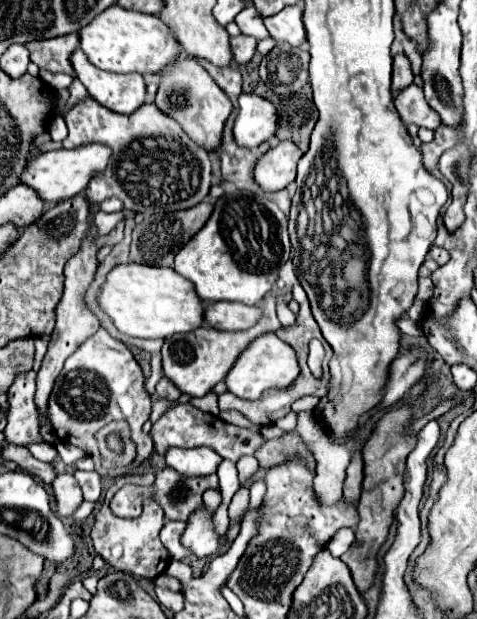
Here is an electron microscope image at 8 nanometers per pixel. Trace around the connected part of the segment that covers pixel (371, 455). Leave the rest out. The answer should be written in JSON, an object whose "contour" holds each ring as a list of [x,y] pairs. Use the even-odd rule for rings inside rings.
{"contour":[[[398,406],[388,410],[368,442],[364,444],[364,482],[362,482],[362,494],[358,500],[358,514],[360,514],[360,524],[356,528],[356,540],[348,548],[346,554],[340,558],[346,562],[346,566],[352,572],[354,584],[360,594],[364,594],[376,580],[378,572],[378,552],[380,546],[388,538],[390,524],[394,520],[394,508],[400,504],[404,496],[404,470],[406,470],[406,456],[410,448],[414,448],[414,434],[406,434],[404,426],[410,422],[412,410],[410,406]]]}

